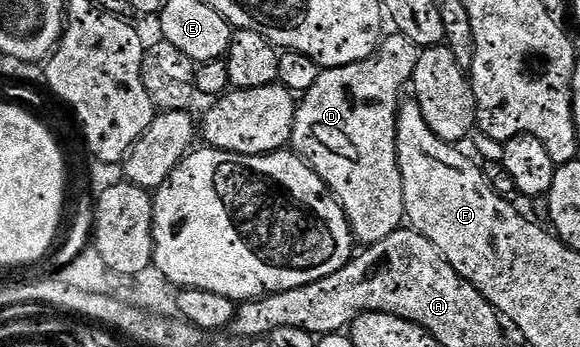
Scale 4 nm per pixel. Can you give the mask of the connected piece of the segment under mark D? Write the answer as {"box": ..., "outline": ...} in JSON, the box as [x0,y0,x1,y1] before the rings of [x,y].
{"box":[293,31,420,243],"outline":[[[397,31],[391,34],[390,38],[387,36],[379,44],[373,57],[344,67],[322,69],[314,86],[304,93],[294,111],[293,148],[326,182],[327,190],[334,194],[334,198],[346,212],[351,233],[362,243],[373,243],[392,235],[403,224],[406,215],[396,151],[398,106],[403,96],[402,88],[411,84],[420,49],[404,34]]]}

